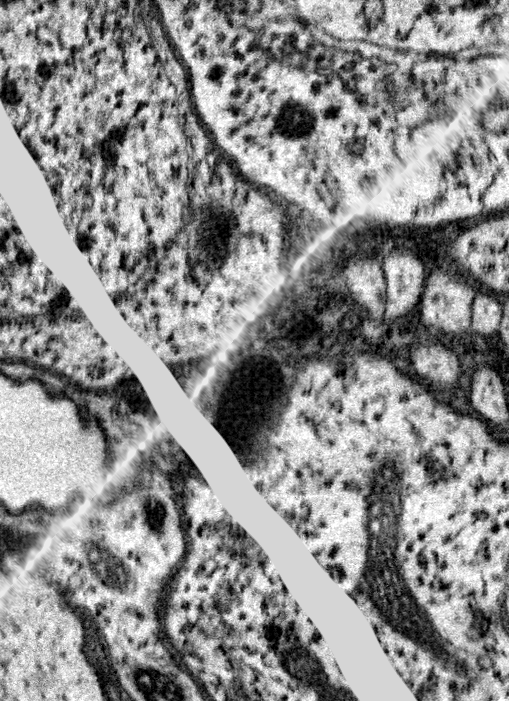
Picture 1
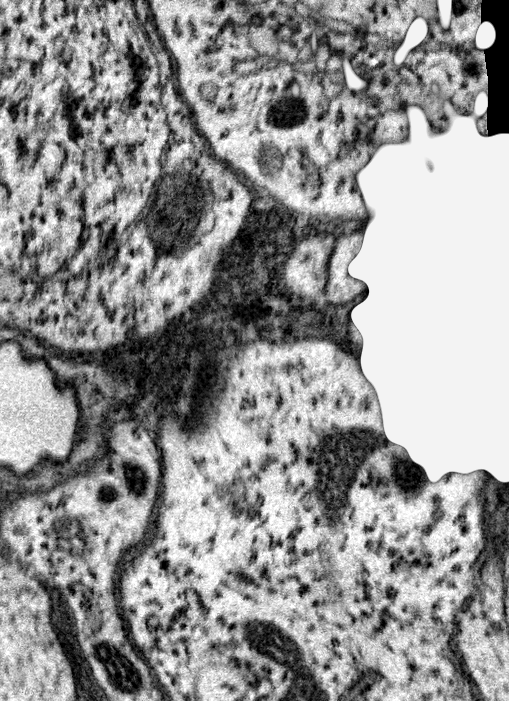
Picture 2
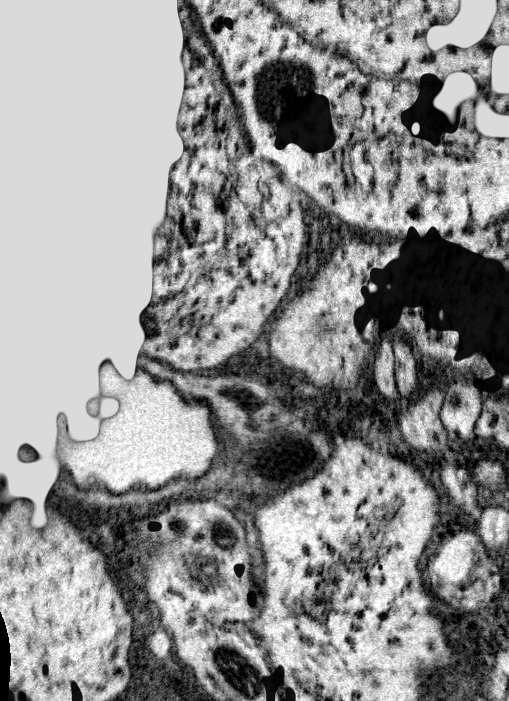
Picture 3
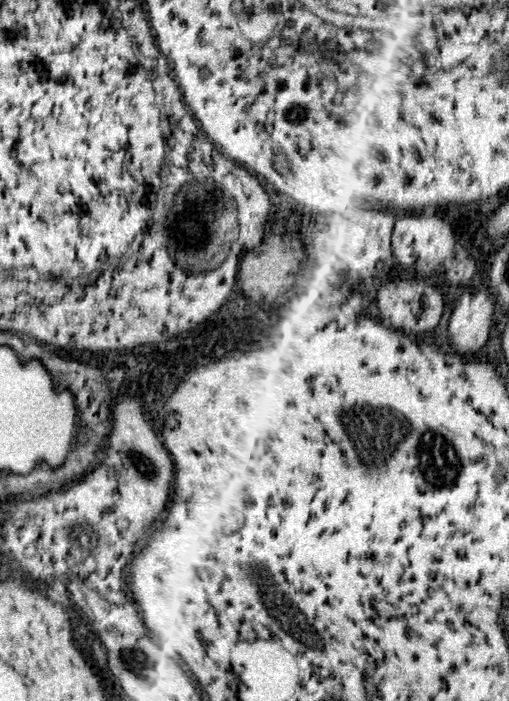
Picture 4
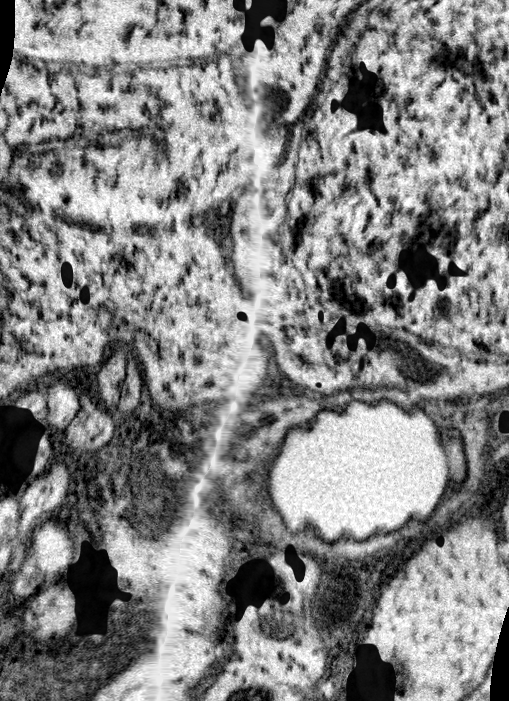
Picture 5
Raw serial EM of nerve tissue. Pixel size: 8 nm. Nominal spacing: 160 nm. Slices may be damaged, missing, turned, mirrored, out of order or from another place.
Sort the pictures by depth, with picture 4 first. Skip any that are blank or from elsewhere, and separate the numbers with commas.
4, 2, 1, 3, 5

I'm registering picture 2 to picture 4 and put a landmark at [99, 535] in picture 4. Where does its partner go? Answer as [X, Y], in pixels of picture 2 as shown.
[66, 526]

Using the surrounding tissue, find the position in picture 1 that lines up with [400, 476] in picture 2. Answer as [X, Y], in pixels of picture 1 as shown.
[452, 466]

